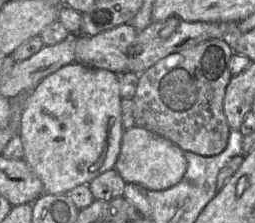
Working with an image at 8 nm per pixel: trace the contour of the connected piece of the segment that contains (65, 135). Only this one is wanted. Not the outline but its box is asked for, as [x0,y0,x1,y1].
[19,62,124,194]

